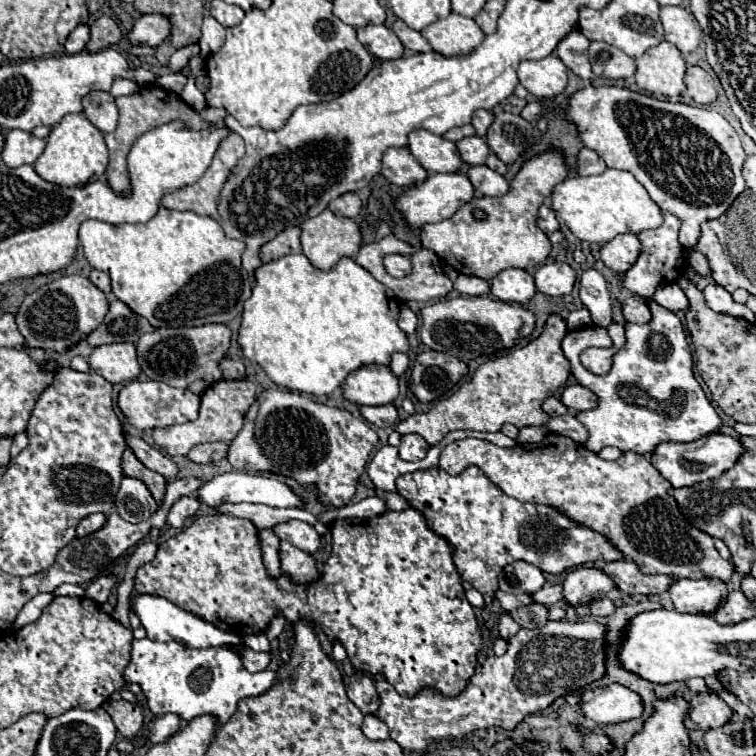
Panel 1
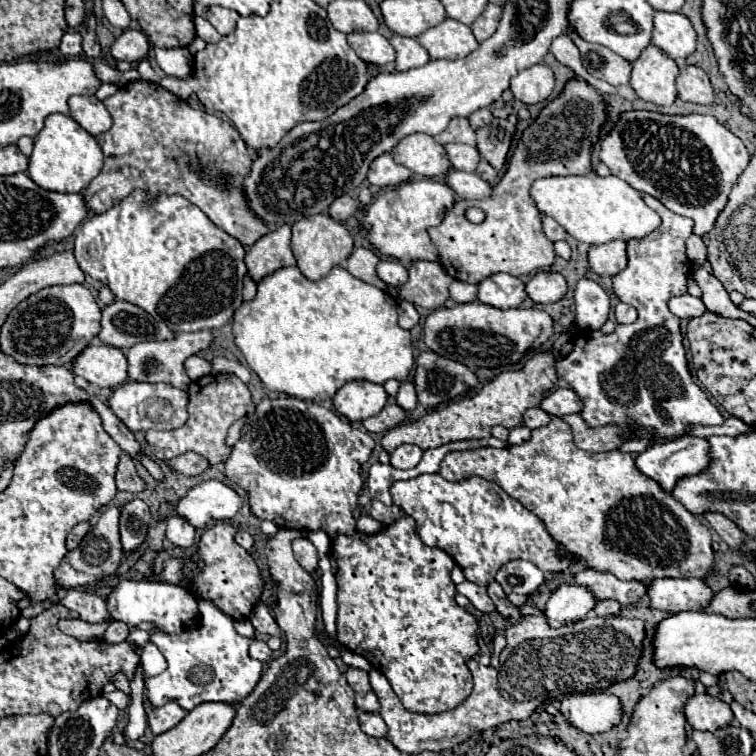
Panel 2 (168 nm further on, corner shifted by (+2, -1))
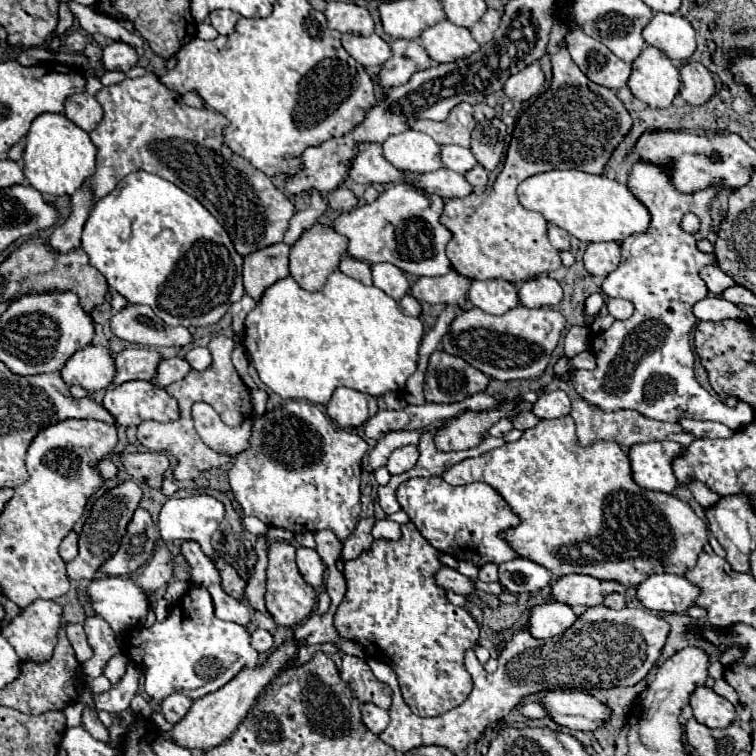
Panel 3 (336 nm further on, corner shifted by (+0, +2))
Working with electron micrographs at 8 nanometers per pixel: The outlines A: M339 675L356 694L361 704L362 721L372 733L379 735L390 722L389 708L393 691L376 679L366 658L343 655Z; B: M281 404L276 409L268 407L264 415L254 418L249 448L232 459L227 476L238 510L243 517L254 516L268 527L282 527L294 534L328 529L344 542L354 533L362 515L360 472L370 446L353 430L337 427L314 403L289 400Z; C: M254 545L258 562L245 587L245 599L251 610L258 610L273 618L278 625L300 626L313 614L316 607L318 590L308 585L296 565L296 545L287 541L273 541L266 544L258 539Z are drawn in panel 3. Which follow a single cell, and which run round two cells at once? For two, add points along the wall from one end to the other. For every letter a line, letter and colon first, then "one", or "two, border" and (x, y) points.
A: two, border (361, 704), (363, 702), (373, 702), (388, 710)
B: one
C: two, border (268, 544), (263, 598), (270, 616)

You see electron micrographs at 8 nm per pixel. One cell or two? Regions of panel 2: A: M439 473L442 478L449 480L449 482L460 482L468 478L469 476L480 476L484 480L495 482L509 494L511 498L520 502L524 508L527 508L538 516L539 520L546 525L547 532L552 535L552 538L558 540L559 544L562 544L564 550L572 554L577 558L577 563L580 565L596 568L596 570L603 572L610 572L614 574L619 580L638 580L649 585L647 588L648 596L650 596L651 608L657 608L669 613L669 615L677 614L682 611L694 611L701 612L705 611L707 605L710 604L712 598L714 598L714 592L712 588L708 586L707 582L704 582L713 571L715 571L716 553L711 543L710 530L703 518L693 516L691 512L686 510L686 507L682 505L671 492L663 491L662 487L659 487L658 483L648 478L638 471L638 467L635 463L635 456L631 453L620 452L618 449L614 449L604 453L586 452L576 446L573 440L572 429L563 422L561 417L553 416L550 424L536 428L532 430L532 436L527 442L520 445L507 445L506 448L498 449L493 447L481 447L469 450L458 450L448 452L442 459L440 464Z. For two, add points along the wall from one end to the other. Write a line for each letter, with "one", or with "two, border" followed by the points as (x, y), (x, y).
A: two, border (703, 579), (695, 576), (662, 577), (653, 579), (648, 584)

